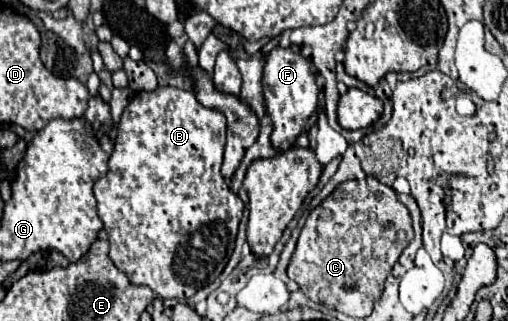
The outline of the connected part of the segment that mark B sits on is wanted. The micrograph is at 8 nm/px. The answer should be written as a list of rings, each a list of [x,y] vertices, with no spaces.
[[[157,88],[153,92],[137,92],[131,96],[127,108],[123,110],[121,122],[119,122],[119,130],[117,130],[117,140],[115,140],[115,148],[113,154],[109,158],[109,172],[99,178],[93,186],[95,198],[97,198],[97,214],[105,224],[105,230],[109,234],[109,258],[113,260],[113,264],[123,270],[129,280],[133,284],[145,284],[149,286],[155,296],[159,298],[179,298],[185,300],[189,296],[193,296],[199,288],[211,284],[225,268],[225,264],[229,262],[233,248],[235,248],[235,236],[237,236],[237,226],[241,222],[243,216],[243,200],[231,192],[231,188],[227,186],[223,174],[221,174],[221,164],[223,164],[223,148],[225,148],[225,116],[221,110],[215,108],[207,108],[203,104],[197,102],[197,98],[193,96],[193,92],[189,90],[179,90],[179,88]]]

